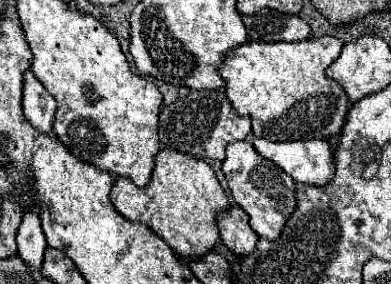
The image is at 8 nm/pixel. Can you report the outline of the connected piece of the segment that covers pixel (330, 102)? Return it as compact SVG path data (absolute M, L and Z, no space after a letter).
M307 37L297 43L245 43L227 53L219 73L227 81L227 99L237 113L249 115L253 121L253 135L269 141L301 141L327 139L341 133L351 101L343 87L325 75L325 69L339 57L343 43L337 37Z

